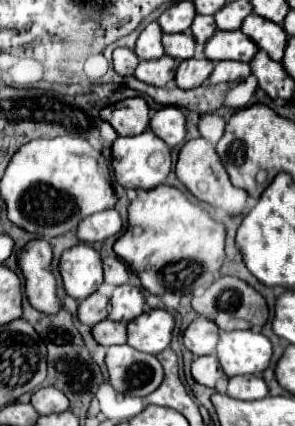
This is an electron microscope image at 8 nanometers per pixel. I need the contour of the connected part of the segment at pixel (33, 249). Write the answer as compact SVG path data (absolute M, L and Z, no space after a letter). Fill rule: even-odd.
M42 238L30 240L18 254L18 266L26 280L26 298L30 302L32 296L32 306L44 314L56 314L60 310L60 302L56 296L56 280L48 272L50 262L52 250L50 244Z

